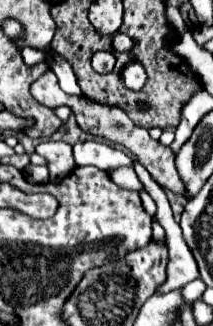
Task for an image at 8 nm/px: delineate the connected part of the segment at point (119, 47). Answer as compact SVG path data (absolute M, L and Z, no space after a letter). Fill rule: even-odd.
M117 33L113 37L113 47L115 47L115 51L131 51L133 49L133 39L123 35L123 33Z

